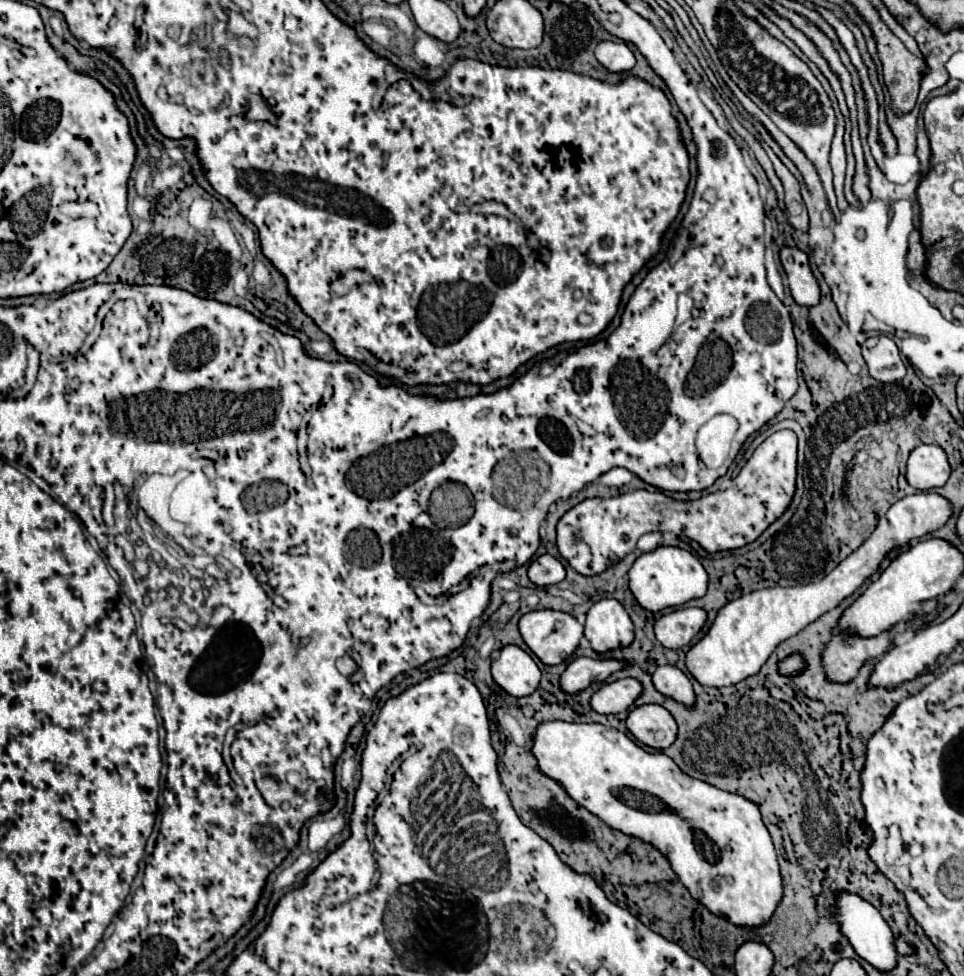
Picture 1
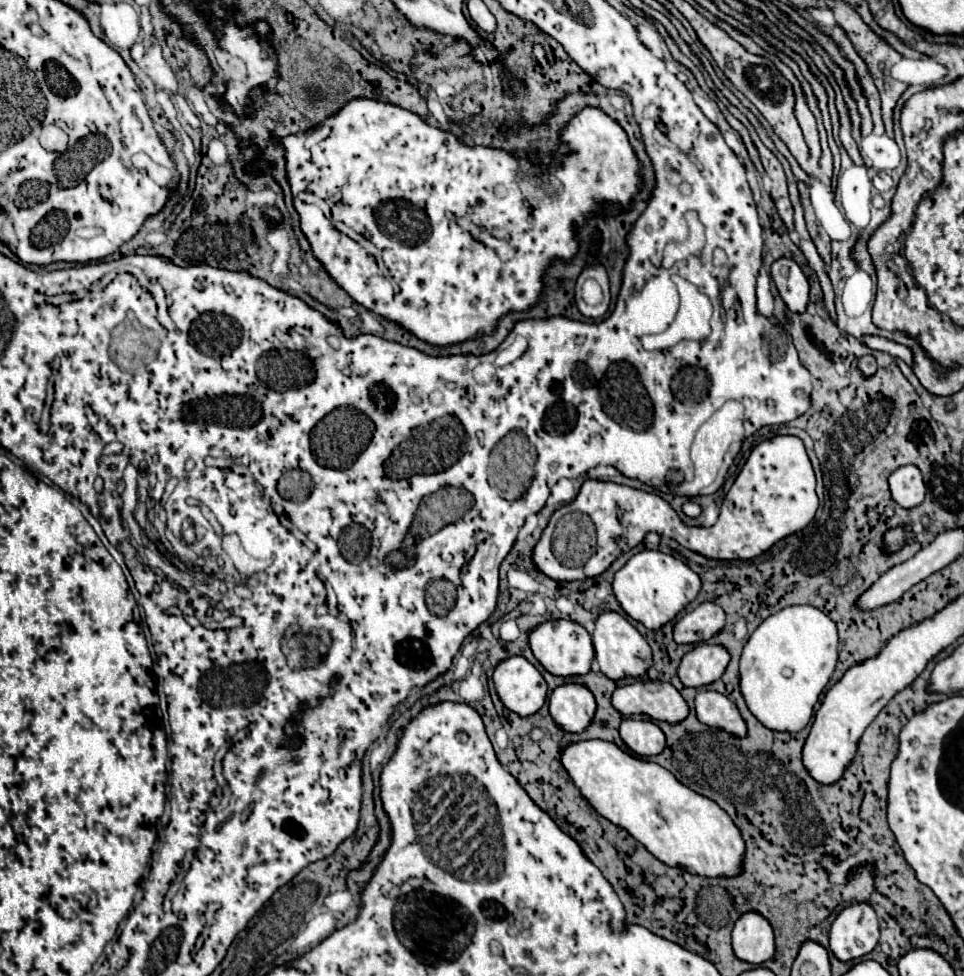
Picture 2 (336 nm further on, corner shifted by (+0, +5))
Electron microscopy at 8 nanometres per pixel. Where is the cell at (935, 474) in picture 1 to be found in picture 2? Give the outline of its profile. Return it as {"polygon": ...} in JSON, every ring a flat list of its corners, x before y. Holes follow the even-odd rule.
{"polygon":[[901,466,889,476,891,498,905,510,915,508,925,498,925,484,915,466]]}

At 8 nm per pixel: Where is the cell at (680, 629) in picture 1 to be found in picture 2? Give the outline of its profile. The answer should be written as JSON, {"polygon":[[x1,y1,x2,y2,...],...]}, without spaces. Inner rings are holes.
{"polygon":[[703,602,685,614,673,628,677,644,701,644,719,634,725,626,725,612,713,602]]}

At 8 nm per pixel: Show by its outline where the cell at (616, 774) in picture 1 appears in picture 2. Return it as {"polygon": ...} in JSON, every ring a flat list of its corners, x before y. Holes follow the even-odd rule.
{"polygon":[[583,740,583,742,567,746,563,750,561,762,563,762,565,770,569,770,575,786,591,802,591,806,603,818,607,818,615,826,621,826,623,830,627,830,663,864,679,866,691,874,701,874,701,876,737,874,737,870,741,870,745,842,743,842,737,826,733,826,733,820,713,800,683,786,663,766,635,758,635,756,623,752,613,742,601,742,601,740]]}

